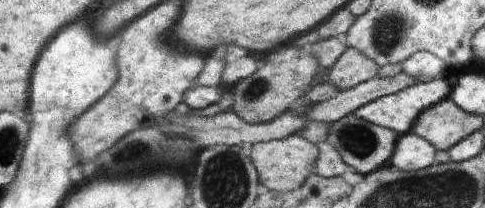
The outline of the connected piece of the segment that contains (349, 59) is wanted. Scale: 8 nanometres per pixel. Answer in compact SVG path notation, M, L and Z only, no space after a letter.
M345 49L345 53L329 70L327 83L337 87L339 91L348 90L375 78L378 75L379 68L375 61L371 61L369 57L365 57L357 49Z

